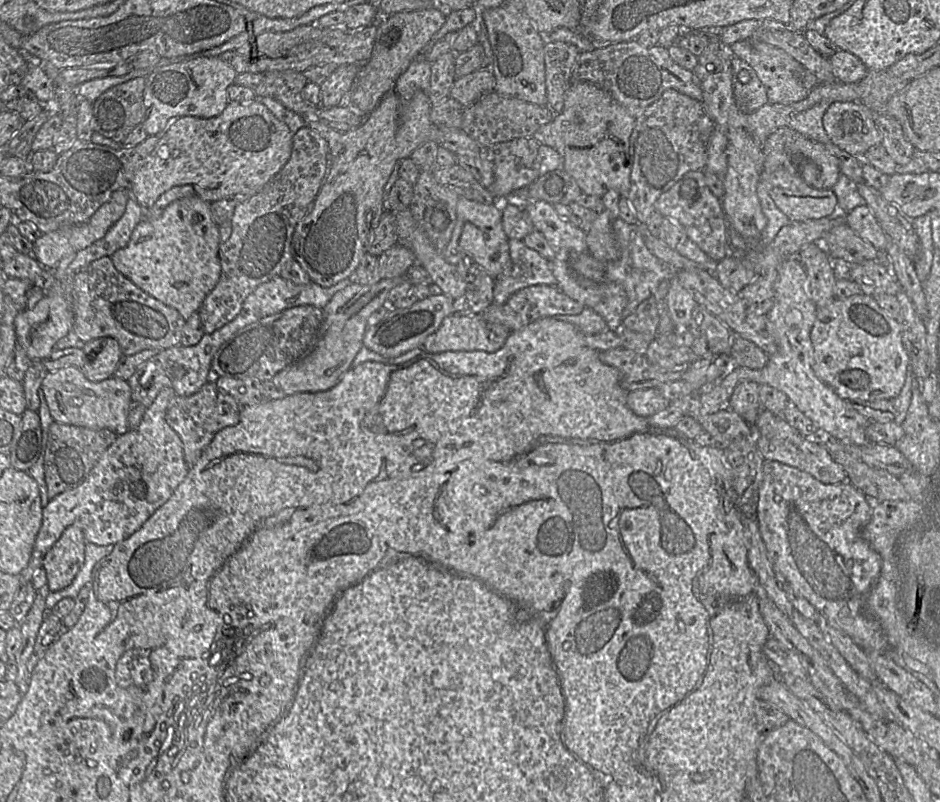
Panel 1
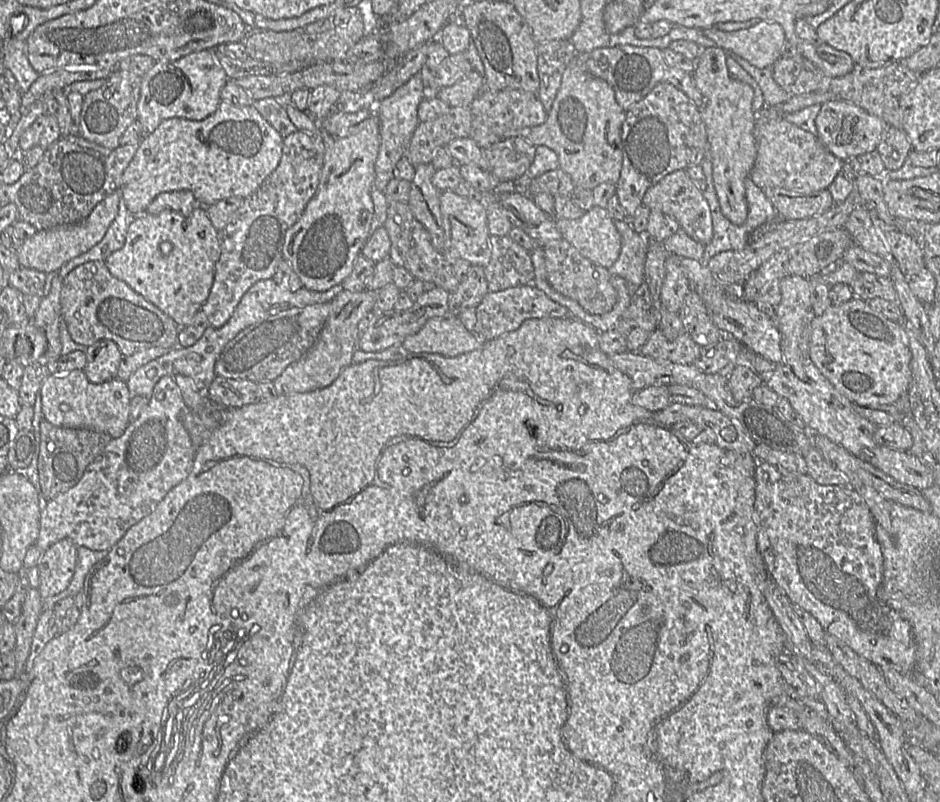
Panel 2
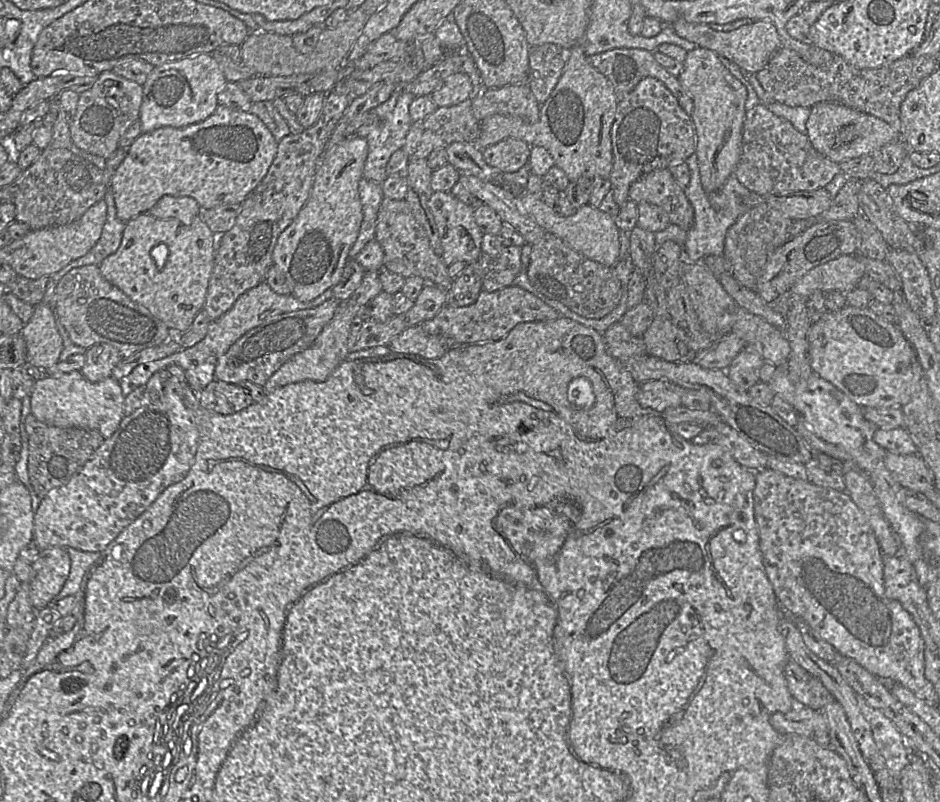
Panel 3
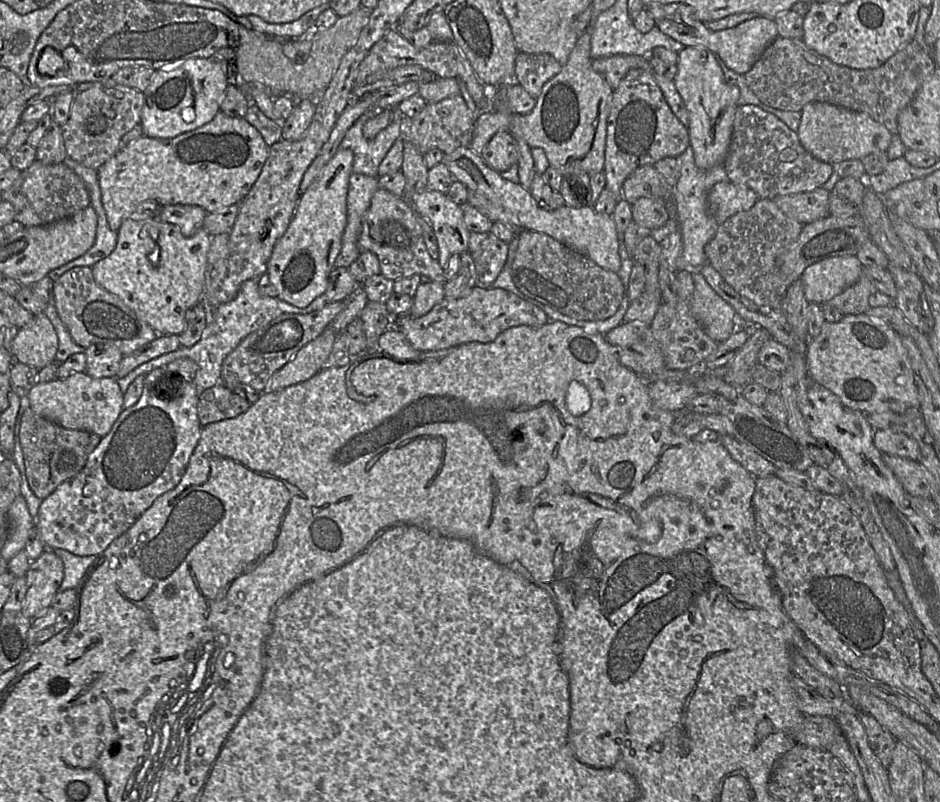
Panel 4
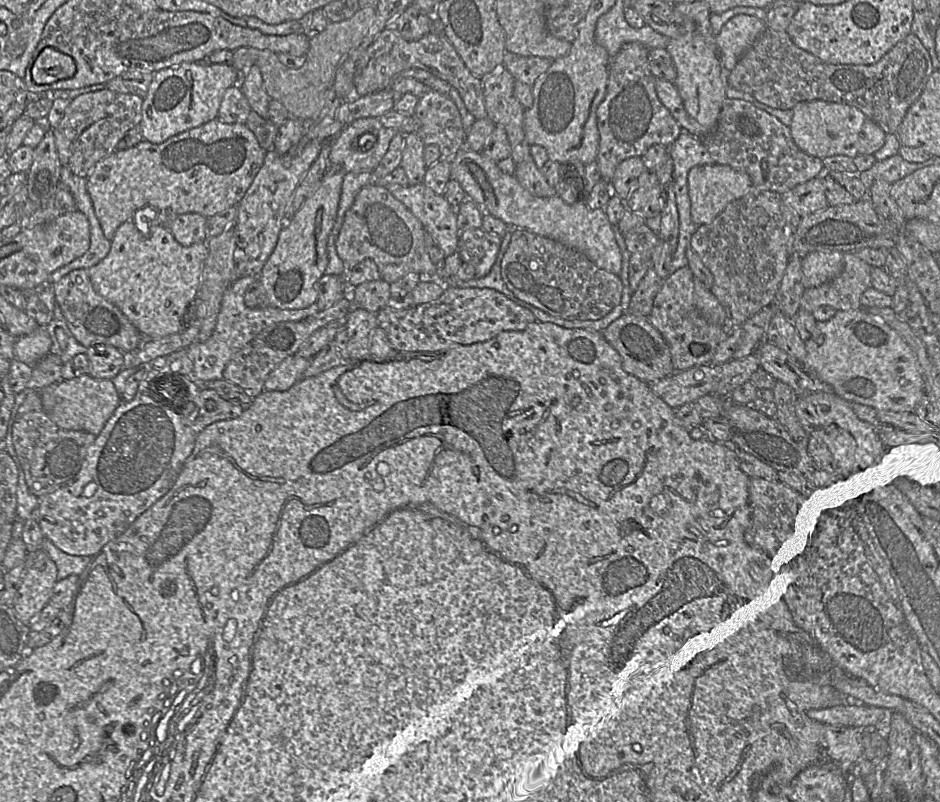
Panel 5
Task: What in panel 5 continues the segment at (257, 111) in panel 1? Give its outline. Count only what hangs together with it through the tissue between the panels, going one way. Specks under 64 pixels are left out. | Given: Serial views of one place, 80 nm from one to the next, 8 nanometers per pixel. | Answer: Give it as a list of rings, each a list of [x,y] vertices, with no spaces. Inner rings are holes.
[[[215,118],[196,128],[172,136],[160,144],[153,144],[146,140],[142,140],[133,147],[124,150],[116,149],[113,153],[97,162],[93,167],[92,171],[86,177],[87,191],[91,197],[94,213],[99,221],[103,234],[109,240],[113,238],[117,228],[125,221],[131,220],[133,215],[140,209],[145,210],[145,212],[150,212],[150,210],[154,210],[156,212],[155,222],[168,228],[168,223],[172,221],[176,216],[181,214],[198,213],[208,218],[218,214],[219,212],[231,206],[237,206],[239,201],[245,195],[247,189],[250,187],[261,166],[263,165],[266,153],[267,151],[259,145],[256,136],[246,126],[245,123],[227,124]]]

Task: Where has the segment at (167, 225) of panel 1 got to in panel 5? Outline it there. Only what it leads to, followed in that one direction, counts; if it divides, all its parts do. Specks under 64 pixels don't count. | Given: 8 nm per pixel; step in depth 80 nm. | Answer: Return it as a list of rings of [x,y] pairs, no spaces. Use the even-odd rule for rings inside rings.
[[[127,220],[117,228],[107,256],[88,268],[87,272],[94,290],[119,308],[144,339],[157,339],[181,333],[182,316],[187,306],[198,296],[201,273],[207,256],[206,241],[185,247],[176,241],[165,226],[146,220],[137,224],[133,220]]]

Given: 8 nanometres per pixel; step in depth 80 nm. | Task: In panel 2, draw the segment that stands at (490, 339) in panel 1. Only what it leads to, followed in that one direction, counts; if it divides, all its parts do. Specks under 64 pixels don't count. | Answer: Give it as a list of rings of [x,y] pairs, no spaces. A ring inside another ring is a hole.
[[[447,314],[429,319],[417,333],[405,338],[401,346],[409,354],[432,353],[452,357],[480,348],[482,344],[457,316]]]

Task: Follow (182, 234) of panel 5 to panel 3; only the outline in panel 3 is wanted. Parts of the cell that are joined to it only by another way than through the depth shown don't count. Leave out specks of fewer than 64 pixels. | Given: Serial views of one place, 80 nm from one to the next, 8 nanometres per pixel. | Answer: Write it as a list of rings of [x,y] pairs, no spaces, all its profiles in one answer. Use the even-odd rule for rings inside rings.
[[[165,195],[147,213],[159,219],[176,218],[184,225],[190,225],[201,212],[202,208],[192,197]]]

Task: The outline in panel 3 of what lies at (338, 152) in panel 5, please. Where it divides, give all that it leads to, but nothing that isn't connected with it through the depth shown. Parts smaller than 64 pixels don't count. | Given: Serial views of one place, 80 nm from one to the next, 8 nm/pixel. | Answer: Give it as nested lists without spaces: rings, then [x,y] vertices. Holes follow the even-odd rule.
[[[404,90],[393,94],[386,102],[375,108],[377,121],[371,125],[363,125],[356,130],[353,136],[365,138],[368,143],[368,154],[363,168],[364,178],[377,184],[382,184],[387,178],[386,165],[391,155],[403,148],[406,135],[413,123],[409,115],[409,106],[415,97],[415,95]]]

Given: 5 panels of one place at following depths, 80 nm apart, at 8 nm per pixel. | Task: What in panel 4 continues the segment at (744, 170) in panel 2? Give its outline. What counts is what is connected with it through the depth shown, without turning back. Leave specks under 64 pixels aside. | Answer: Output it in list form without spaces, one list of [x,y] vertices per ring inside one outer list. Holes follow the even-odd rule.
[[[703,46],[678,51],[674,84],[689,113],[688,130],[695,163],[701,169],[722,165],[727,157],[740,90],[725,81],[716,55]]]

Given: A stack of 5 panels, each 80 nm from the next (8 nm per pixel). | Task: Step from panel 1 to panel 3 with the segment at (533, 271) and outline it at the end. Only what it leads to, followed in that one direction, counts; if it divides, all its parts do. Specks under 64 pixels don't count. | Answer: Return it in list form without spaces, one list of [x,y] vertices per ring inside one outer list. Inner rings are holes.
[[[484,234],[477,260],[481,270],[483,291],[493,292],[513,285],[523,270],[521,248],[500,235]]]

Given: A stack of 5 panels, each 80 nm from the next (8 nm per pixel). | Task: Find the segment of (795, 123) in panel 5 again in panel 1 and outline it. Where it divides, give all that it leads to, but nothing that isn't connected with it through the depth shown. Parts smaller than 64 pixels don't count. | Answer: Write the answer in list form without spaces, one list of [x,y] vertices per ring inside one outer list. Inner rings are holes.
[[[835,102],[823,116],[823,127],[831,141],[845,152],[861,157],[877,144],[881,144],[882,134],[874,120],[874,112],[861,103]]]

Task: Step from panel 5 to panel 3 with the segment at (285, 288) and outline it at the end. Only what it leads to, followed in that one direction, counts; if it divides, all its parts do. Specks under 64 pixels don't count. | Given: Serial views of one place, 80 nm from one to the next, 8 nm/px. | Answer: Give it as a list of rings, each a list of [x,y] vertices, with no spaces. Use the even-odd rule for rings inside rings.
[[[358,136],[346,137],[326,153],[323,152],[305,205],[277,239],[272,255],[273,265],[286,276],[292,285],[291,295],[302,302],[312,301],[337,284],[349,260],[349,251],[358,237],[363,220],[358,184],[363,178],[367,154],[367,140]]]

